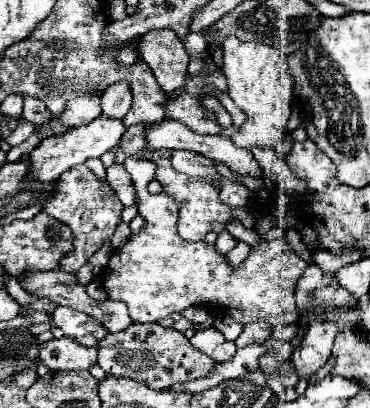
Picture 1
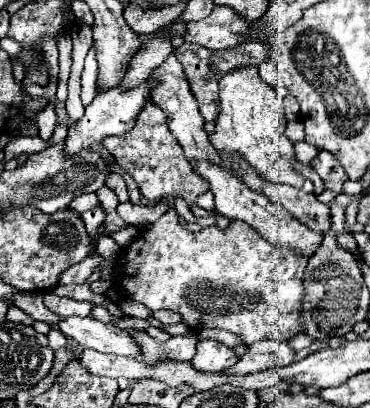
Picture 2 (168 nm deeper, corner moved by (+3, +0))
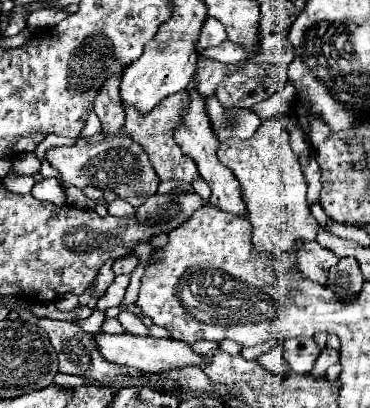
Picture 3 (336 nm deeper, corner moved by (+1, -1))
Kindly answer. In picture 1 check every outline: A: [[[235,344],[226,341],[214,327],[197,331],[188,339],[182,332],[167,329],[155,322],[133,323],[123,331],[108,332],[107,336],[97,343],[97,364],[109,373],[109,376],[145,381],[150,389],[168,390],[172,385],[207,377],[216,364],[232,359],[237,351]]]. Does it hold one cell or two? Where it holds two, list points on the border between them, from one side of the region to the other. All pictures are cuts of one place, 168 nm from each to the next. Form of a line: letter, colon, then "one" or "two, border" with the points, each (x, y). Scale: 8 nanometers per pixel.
A: two, border (189, 339), (193, 347), (204, 352), (216, 363)

